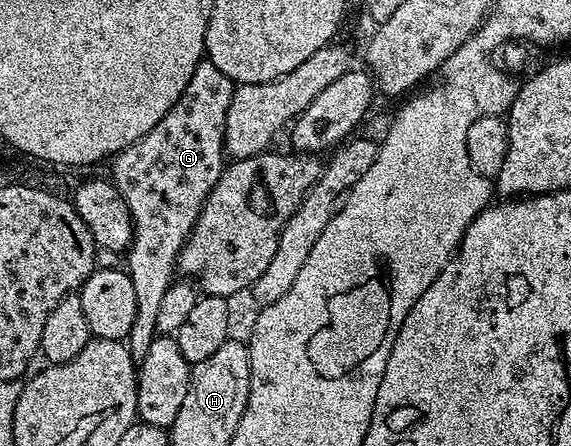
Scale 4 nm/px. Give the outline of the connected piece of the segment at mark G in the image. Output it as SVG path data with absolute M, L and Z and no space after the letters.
M207 61L197 63L186 89L182 89L182 97L174 101L166 117L162 117L162 121L158 121L158 125L154 125L150 133L138 137L134 145L122 149L111 160L111 182L115 183L118 193L122 193L126 209L130 209L132 218L132 243L126 252L126 270L134 285L136 316L134 325L130 325L126 342L132 359L137 363L146 357L150 341L156 339L158 309L162 305L162 297L166 297L168 288L174 282L172 273L174 275L177 272L180 251L198 221L198 213L206 197L212 192L218 177L225 169L224 130L233 90L232 79L226 77L226 73L218 69L218 65Z

